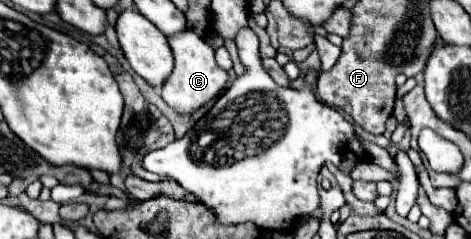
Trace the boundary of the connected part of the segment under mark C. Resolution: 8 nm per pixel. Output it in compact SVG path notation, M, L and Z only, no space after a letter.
M184 31L184 33L172 35L172 37L168 37L168 43L172 47L176 63L174 63L174 71L166 79L160 95L176 113L192 115L204 103L212 103L224 93L226 81L228 81L228 71L218 67L218 63L214 59L214 49L210 45L206 45L204 39L198 37L194 31Z

